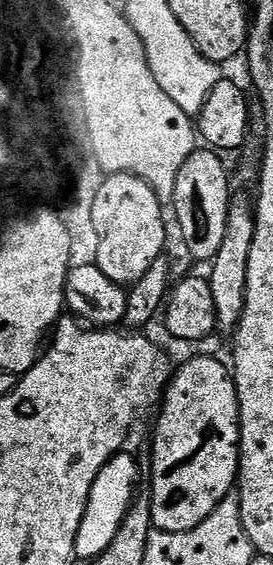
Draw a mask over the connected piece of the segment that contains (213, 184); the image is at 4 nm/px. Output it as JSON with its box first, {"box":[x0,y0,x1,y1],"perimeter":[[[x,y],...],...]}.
{"box":[172,146,232,262],"perimeter":[[[205,146],[199,147],[188,158],[188,162],[180,166],[180,174],[176,178],[172,209],[174,208],[174,216],[178,219],[178,228],[182,231],[182,240],[186,243],[186,248],[194,260],[203,260],[203,262],[213,260],[216,250],[220,250],[224,242],[224,230],[228,226],[228,210],[232,191],[230,192],[230,172],[222,160],[225,159],[219,153]]]}

